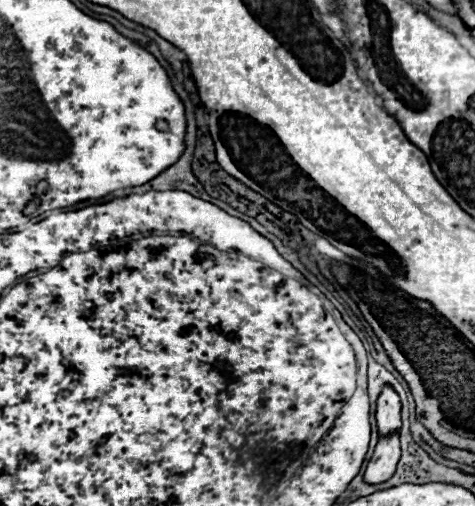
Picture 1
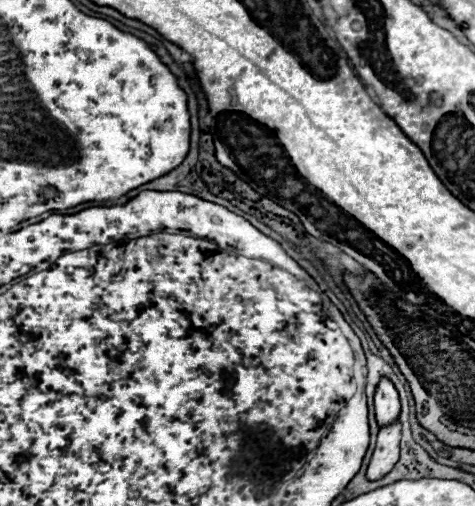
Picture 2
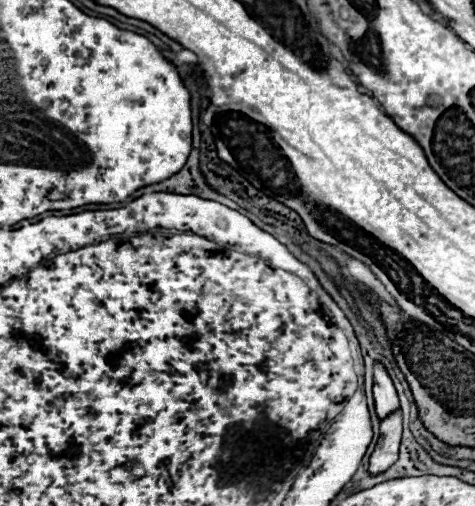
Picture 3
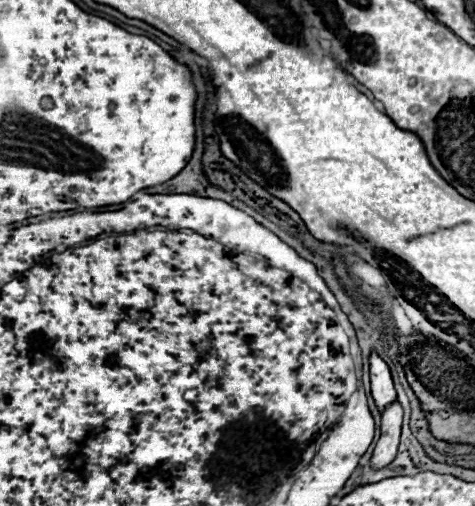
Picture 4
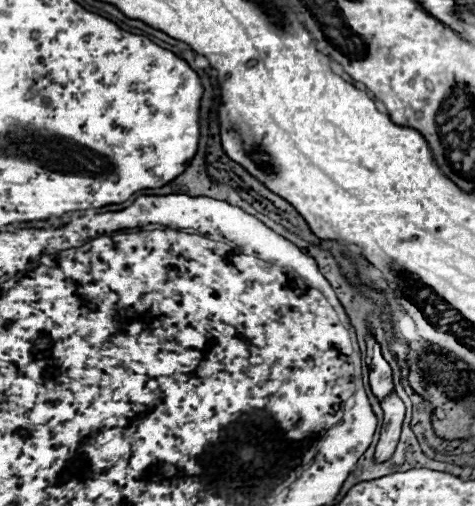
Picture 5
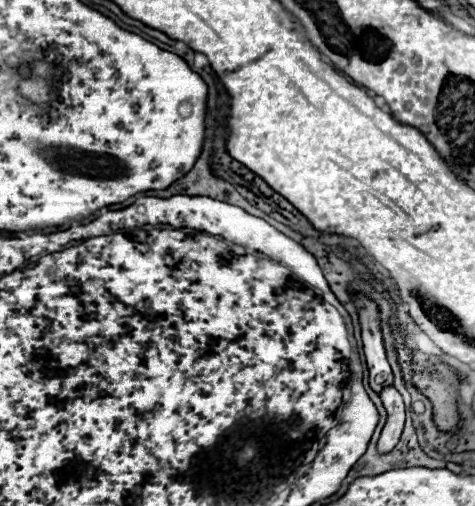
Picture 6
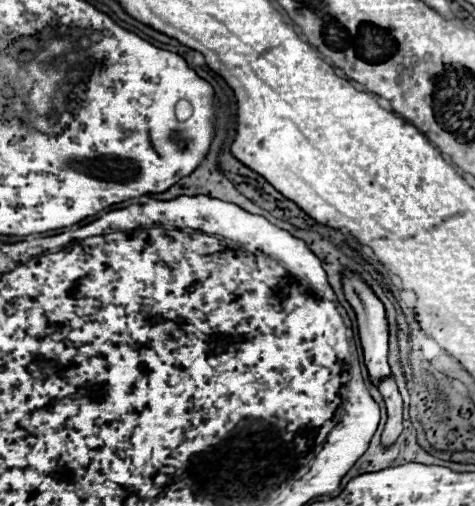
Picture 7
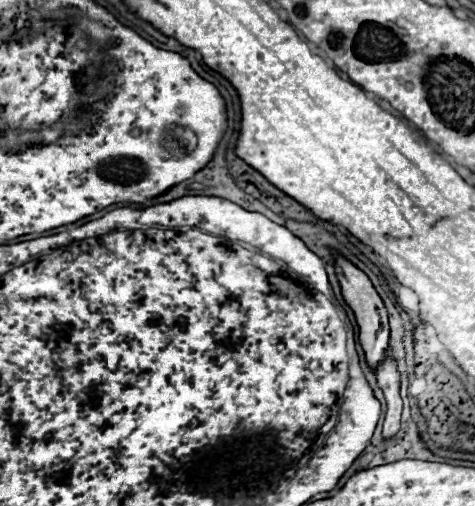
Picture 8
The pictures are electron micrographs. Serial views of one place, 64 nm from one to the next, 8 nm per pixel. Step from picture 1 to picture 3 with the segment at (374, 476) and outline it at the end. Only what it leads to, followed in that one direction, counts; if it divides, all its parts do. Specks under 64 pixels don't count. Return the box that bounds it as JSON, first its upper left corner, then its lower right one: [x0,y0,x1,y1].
[370,410,402,474]

